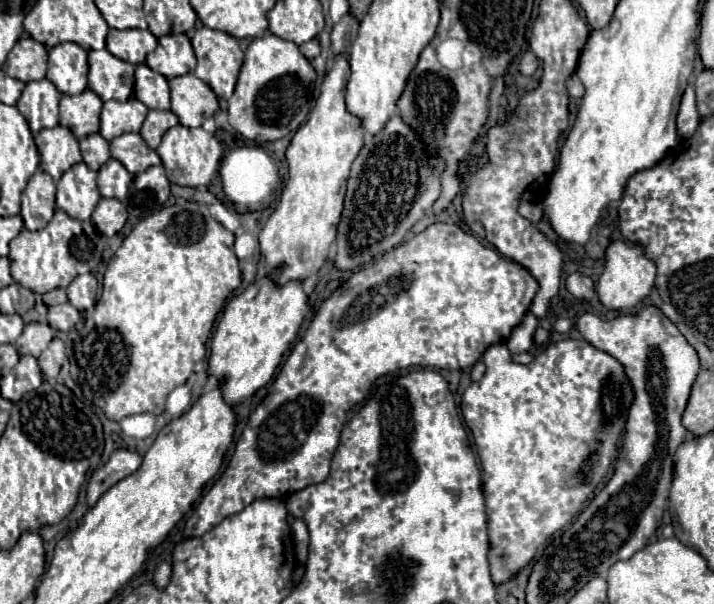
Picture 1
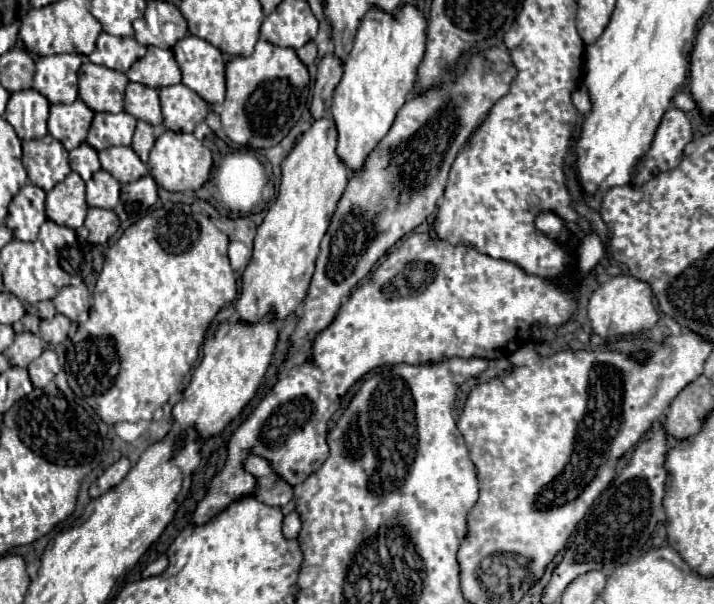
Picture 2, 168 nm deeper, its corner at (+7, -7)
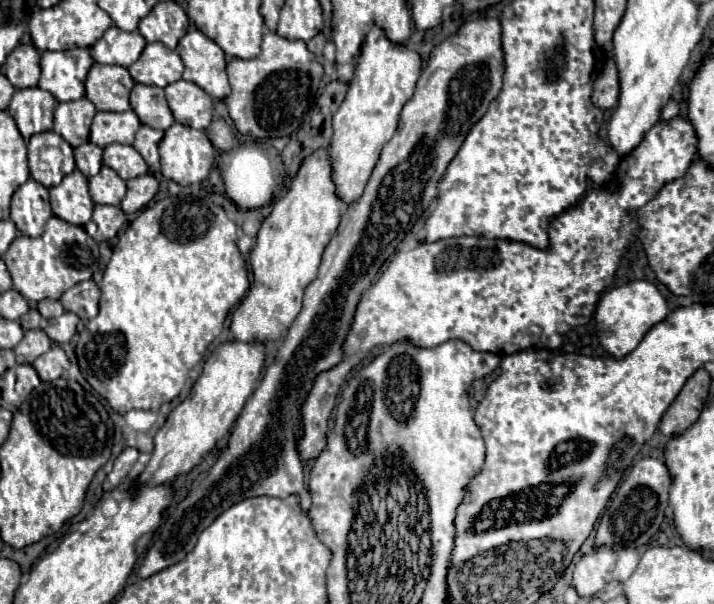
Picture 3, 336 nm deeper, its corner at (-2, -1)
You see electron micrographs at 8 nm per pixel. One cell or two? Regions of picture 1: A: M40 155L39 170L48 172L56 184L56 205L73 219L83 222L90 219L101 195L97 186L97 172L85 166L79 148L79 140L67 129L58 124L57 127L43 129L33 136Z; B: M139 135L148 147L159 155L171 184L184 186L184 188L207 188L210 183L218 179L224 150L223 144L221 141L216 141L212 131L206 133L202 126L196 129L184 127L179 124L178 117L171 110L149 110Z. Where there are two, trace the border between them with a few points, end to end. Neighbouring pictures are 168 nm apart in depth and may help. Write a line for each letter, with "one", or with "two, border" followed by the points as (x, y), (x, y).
A: two, border (82, 162), (77, 162), (70, 166), (57, 182)
B: two, border (178, 124), (172, 126), (162, 136), (155, 150)

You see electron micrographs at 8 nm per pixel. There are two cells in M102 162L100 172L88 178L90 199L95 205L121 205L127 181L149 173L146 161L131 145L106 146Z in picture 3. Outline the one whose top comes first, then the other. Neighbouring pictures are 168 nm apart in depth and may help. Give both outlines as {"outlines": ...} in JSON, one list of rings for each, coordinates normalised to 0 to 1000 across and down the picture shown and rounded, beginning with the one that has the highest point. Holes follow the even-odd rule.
{"outlines":[[[[161,237],[148,242],[143,268],[144,275],[157,278],[175,300],[209,286],[204,267],[183,240]]],[[[143,275],[134,291],[123,295],[126,329],[133,339],[169,339],[176,325],[178,300],[171,298],[157,278]]]]}

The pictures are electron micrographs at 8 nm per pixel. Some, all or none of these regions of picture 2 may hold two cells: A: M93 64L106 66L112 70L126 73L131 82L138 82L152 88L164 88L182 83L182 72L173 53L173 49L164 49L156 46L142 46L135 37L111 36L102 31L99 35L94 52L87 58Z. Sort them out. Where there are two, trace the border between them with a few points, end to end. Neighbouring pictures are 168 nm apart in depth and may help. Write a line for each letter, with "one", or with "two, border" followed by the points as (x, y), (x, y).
A: two, border (147, 47), (145, 53), (128, 68), (126, 73)

